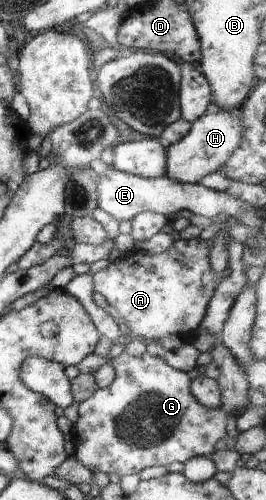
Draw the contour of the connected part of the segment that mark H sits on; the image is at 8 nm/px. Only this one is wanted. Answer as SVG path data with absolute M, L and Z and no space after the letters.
M221 109L194 120L185 138L172 146L167 146L166 177L176 182L196 184L204 176L221 171L232 156L232 152L240 145L243 130L244 126L237 113Z

